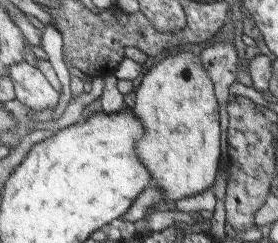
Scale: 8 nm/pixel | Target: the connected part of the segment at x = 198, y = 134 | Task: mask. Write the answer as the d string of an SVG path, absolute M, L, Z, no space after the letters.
M187 52L169 54L151 66L134 95L131 112L144 129L136 153L155 178L155 187L163 190L163 200L176 201L210 188L221 154L219 118L213 84L198 56Z

